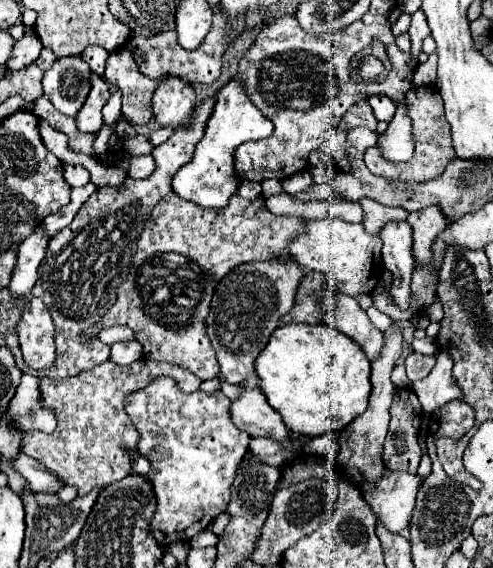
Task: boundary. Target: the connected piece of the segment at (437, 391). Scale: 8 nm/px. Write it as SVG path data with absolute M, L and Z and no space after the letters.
M438 351L435 358L437 358L437 364L431 370L431 374L419 380L417 384L413 384L413 390L417 392L423 410L429 414L441 408L443 404L461 398L461 390L457 388L451 376L451 368L453 368L451 356L445 351Z

